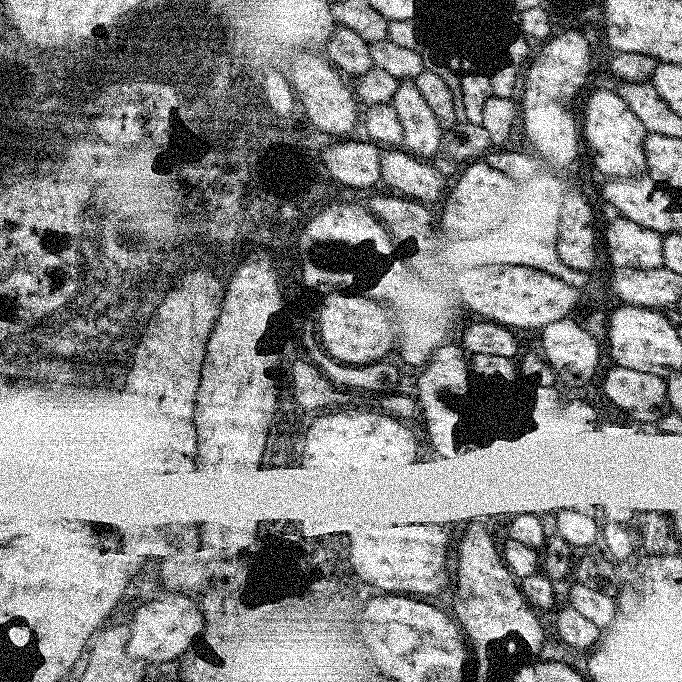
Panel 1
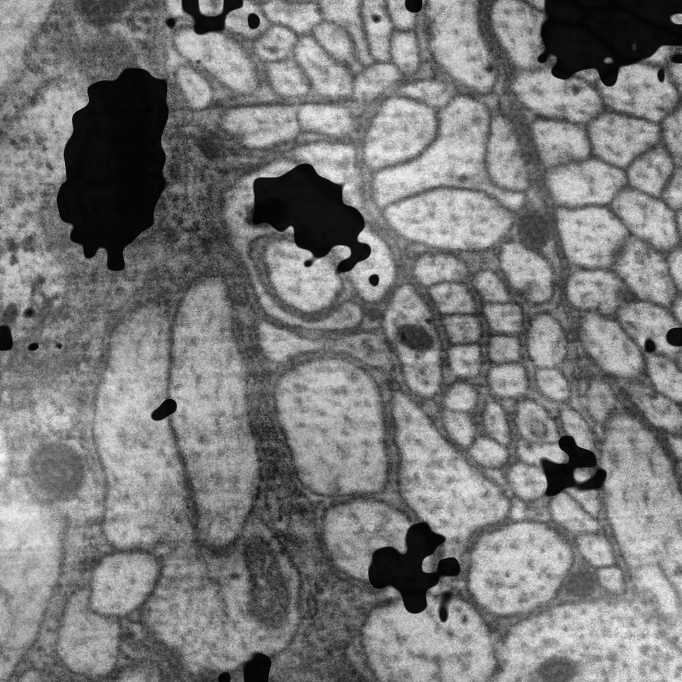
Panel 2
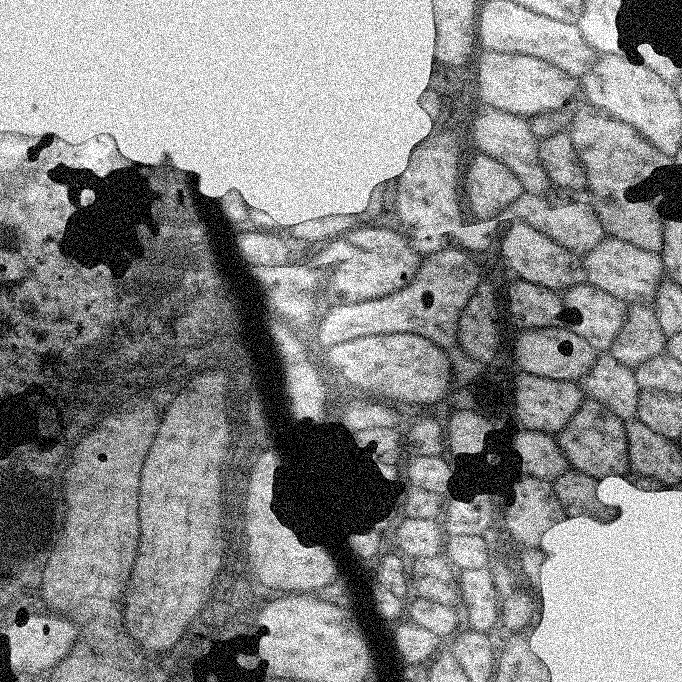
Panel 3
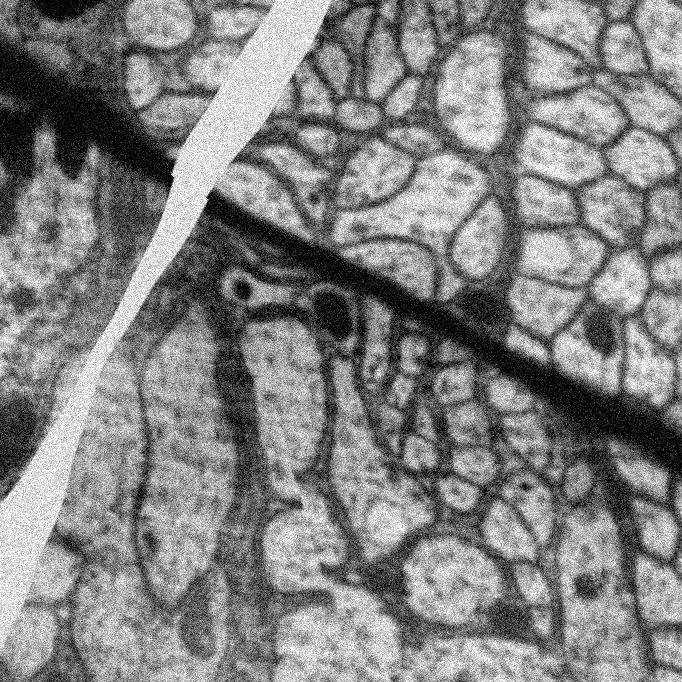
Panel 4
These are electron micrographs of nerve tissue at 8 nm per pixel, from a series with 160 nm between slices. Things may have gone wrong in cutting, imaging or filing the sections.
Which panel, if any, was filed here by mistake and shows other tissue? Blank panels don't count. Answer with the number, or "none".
none

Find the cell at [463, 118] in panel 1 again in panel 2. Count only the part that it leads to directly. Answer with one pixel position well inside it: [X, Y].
[341, 5]

